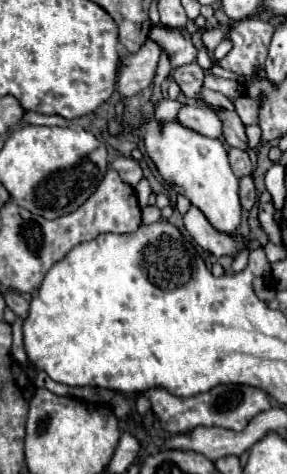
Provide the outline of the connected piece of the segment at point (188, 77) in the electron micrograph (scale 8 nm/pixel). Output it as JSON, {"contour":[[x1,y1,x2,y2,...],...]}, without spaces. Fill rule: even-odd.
{"contour":[[190,63,190,65,182,65,178,69,174,69,174,81,180,85,182,93,186,95,186,99,194,99,198,105,204,105,200,101,200,89,204,83,204,71,202,67,198,67,198,63]]}

